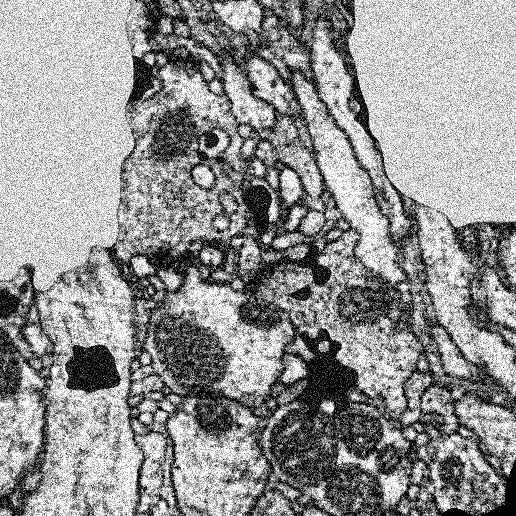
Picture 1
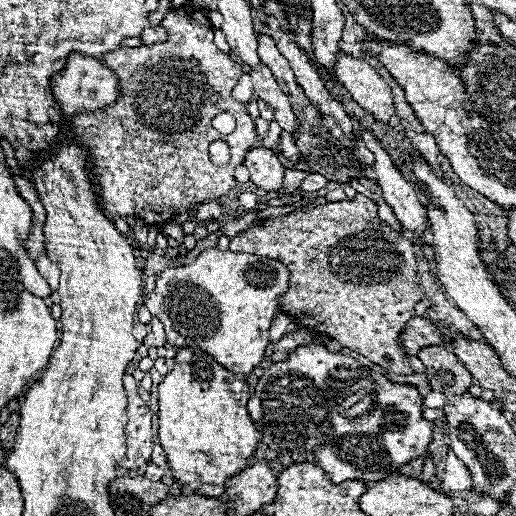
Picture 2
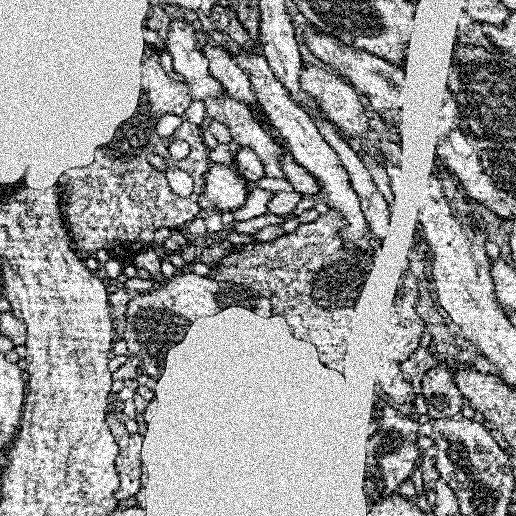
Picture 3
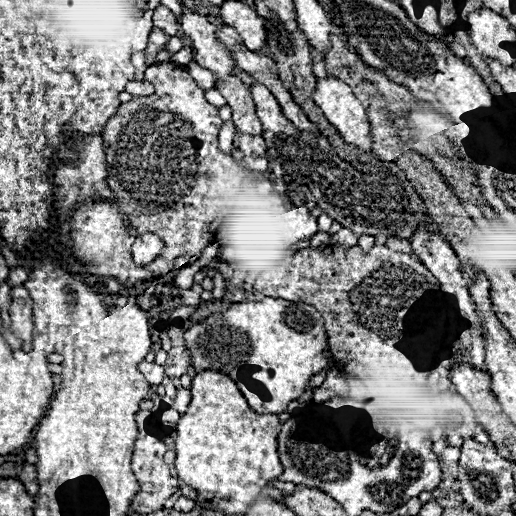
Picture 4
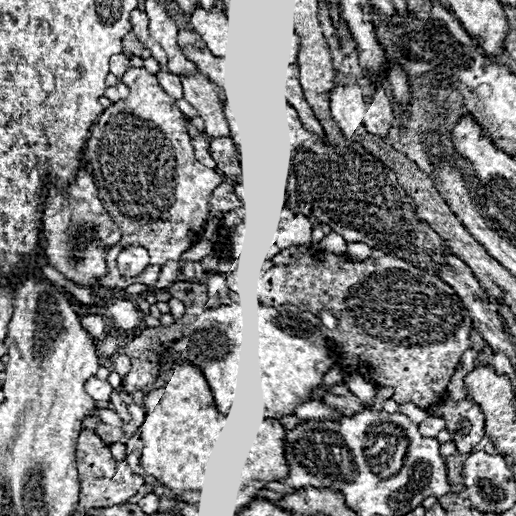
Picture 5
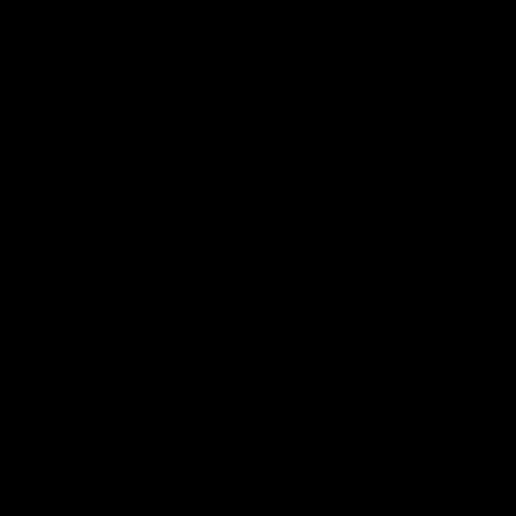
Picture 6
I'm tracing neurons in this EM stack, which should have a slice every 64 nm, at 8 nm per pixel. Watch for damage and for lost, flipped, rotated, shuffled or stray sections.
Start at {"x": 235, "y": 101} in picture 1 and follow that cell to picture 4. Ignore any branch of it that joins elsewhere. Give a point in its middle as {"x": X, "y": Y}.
{"x": 210, "y": 54}

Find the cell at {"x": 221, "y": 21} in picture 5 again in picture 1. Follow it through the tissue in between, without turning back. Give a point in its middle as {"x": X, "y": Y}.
{"x": 240, "y": 15}

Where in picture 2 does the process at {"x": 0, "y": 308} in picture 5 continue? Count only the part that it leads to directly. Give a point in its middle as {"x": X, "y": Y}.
{"x": 49, "y": 270}

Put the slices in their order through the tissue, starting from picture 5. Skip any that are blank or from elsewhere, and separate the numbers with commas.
5, 4, 2, 3, 1

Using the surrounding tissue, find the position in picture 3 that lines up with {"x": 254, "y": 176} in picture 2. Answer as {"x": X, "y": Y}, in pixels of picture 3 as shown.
{"x": 216, "y": 202}

